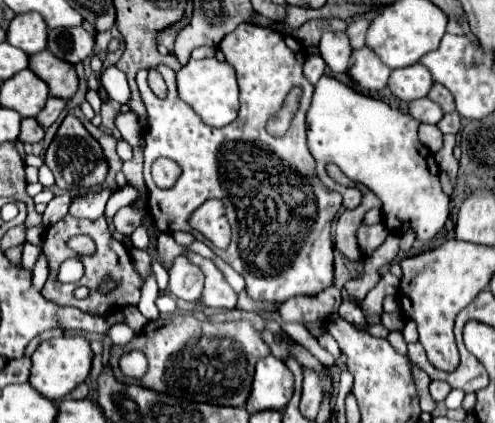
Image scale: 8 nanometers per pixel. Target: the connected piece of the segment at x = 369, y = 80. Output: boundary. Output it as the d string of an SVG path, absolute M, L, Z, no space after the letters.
M355 50L351 54L351 62L349 62L349 78L353 82L355 88L359 88L361 92L377 92L381 88L387 86L387 78L391 74L391 70L387 66L383 66L383 62L379 60L379 56L371 54L371 50Z

